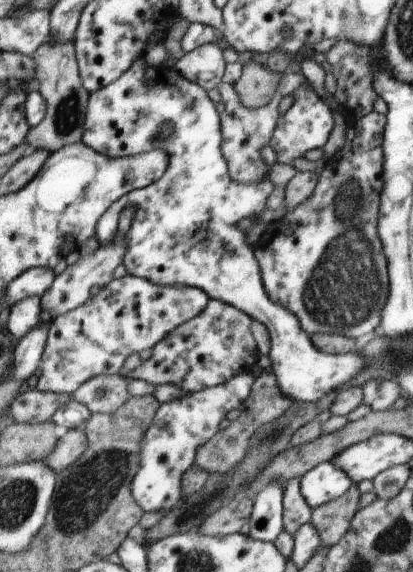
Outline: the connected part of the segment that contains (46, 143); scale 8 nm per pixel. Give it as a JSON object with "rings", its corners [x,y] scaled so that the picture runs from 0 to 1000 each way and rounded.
{"rings":[[[119,66],[82,89],[80,105],[90,112],[87,140],[92,159],[116,185],[107,208],[68,227],[61,240],[73,262],[111,260],[136,264],[148,257],[199,248],[208,212],[215,159],[194,138],[177,72],[126,75]]]}

